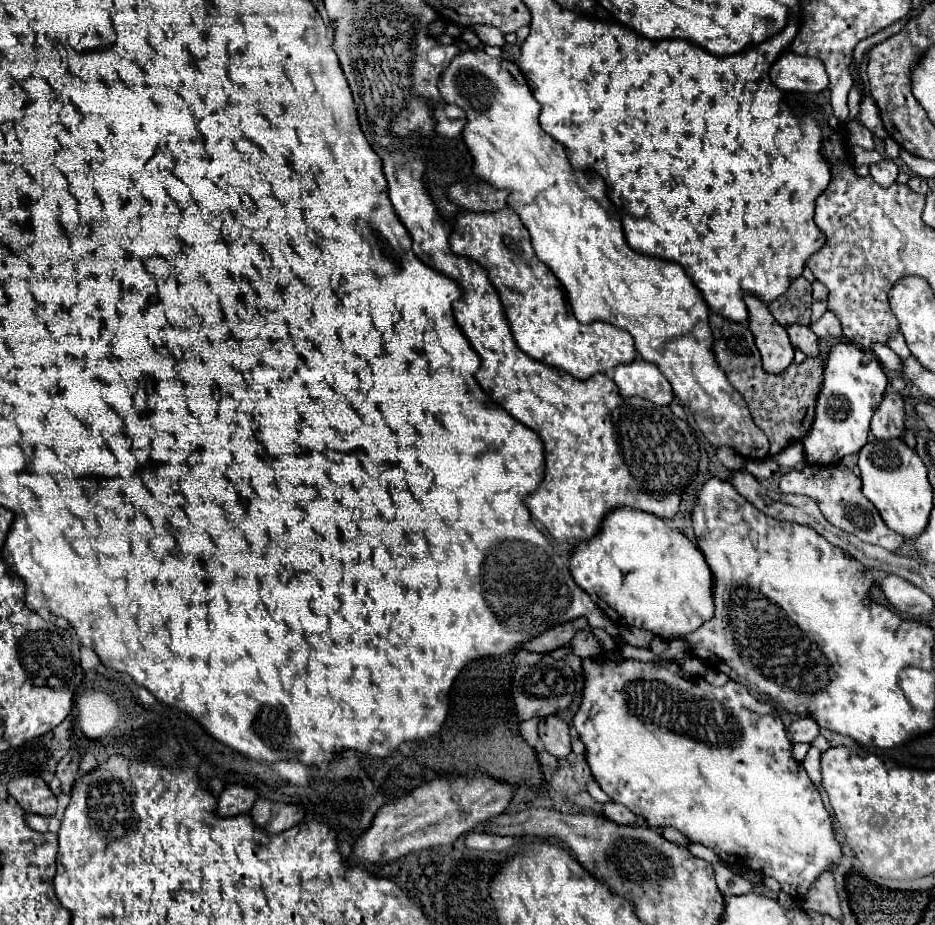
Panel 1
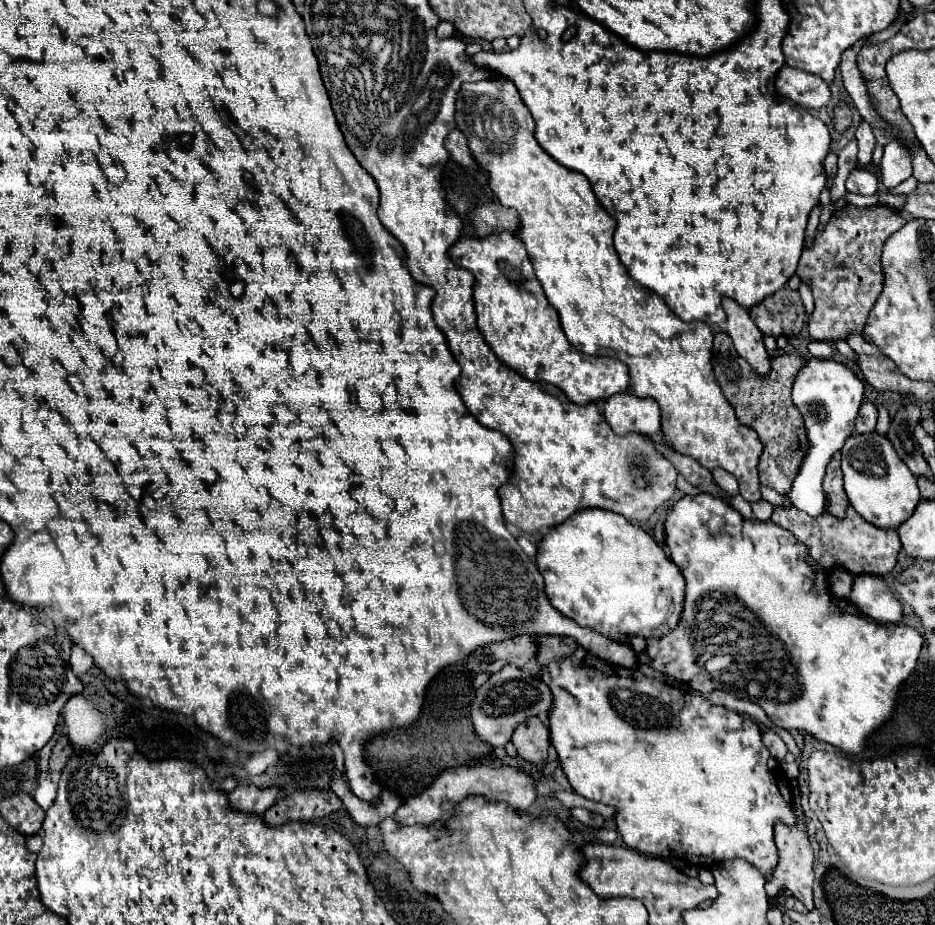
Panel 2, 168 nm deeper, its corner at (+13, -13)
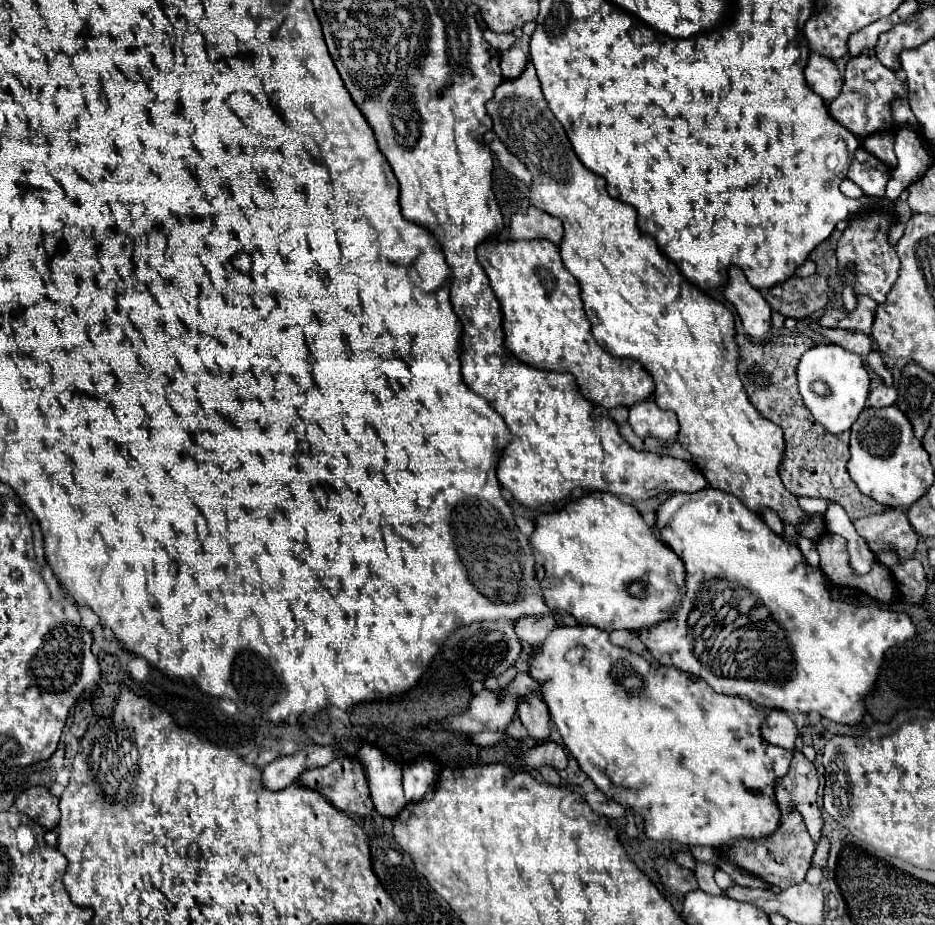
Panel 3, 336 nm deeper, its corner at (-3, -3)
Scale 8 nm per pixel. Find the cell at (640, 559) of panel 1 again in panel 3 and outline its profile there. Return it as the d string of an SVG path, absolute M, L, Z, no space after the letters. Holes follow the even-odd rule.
M592 493L568 501L562 509L542 513L534 521L530 543L536 559L536 575L548 607L566 611L582 625L594 625L602 631L640 631L668 619L684 597L684 563L660 541L654 527L648 527L640 513L612 493Z

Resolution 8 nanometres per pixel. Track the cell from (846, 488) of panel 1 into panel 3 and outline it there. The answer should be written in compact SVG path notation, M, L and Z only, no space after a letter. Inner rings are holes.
M890 509L880 515L870 515L858 519L856 523L858 535L870 545L870 549L878 555L882 549L896 549L900 559L910 559L916 551L918 535L910 527L910 521L902 509Z

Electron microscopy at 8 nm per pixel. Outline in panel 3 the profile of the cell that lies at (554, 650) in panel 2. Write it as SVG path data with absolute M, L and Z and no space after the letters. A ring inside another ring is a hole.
M544 615L544 617L524 617L520 621L516 621L516 635L520 635L522 641L526 641L528 645L538 645L542 643L548 633L556 627L556 619L552 615Z

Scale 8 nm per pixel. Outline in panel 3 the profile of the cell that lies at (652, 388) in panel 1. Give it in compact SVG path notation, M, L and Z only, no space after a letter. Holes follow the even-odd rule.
M652 399L630 407L630 419L638 437L656 437L660 441L672 441L678 435L678 419L672 411L662 411Z

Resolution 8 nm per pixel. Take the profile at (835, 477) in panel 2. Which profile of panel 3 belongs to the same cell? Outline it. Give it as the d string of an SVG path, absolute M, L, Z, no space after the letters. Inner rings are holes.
M736 335L740 347L740 379L744 389L754 403L754 407L772 423L782 427L786 439L786 457L780 465L780 477L784 487L796 497L822 497L844 507L852 521L876 513L884 513L890 507L882 507L872 497L860 493L856 483L852 483L846 461L850 459L848 451L848 433L832 435L820 423L812 419L812 413L802 403L796 381L796 365L808 347L814 347L814 341L804 335L778 335L764 341L754 341L748 335Z

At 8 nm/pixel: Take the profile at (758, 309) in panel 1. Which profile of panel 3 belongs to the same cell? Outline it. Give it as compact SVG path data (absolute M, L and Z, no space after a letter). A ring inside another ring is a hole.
M728 267L728 281L722 289L724 297L736 307L744 331L754 339L762 339L770 329L770 305L758 289L754 289L740 267Z

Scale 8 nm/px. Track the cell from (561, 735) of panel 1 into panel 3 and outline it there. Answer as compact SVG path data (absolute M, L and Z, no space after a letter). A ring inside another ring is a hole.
M530 693L518 701L518 719L528 729L534 739L548 739L550 735L550 715L542 697Z

